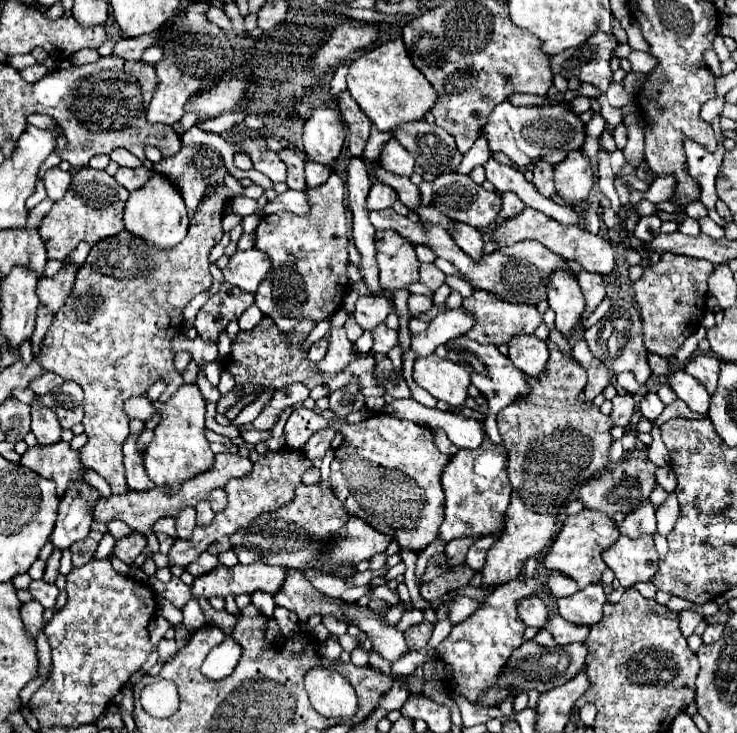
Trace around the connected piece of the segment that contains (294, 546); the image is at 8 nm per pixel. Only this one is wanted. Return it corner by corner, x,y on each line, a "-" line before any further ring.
329,449
323,458
321,484
301,484
301,488
297,488
297,498
293,502
289,502
285,508
279,508
277,512
271,512
269,516
259,516
253,528
237,532
237,536
231,538
233,550
241,564
251,564
257,560
273,566
285,564
291,568
307,568
309,564
317,564
323,544
329,538
333,538
349,518
345,506
333,496
329,484
329,464
334,456
335,449

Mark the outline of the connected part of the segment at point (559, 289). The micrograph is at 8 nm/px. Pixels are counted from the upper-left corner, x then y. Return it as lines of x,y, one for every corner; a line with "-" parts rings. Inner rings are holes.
559,272
549,280
549,292
547,292
549,308
557,314
557,330
569,340
571,334
581,324
581,314
585,308
585,300
581,294
579,284
573,280
573,276
565,276
565,272

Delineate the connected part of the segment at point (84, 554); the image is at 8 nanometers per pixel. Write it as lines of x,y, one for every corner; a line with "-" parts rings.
91,538
81,540
81,542
73,544
73,546
71,546
71,554
73,554
73,566
83,566
83,564
87,564
87,562
93,558
95,548
97,548
97,544
95,544

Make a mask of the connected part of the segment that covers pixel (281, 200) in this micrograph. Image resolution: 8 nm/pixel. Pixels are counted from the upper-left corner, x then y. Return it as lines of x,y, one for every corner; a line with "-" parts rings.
287,190
283,194
279,194
273,202
267,202
265,206
265,214
275,214
275,212
293,212
293,214
307,214
311,210
309,206
309,198
305,196
305,192
297,192
297,190

